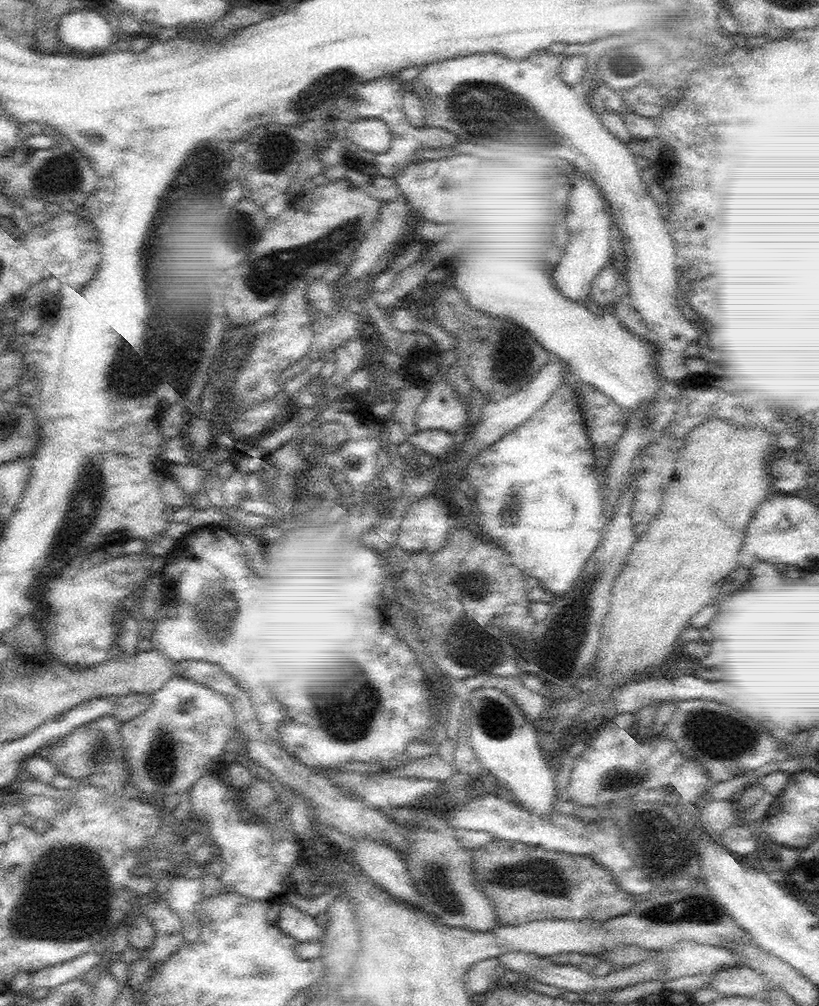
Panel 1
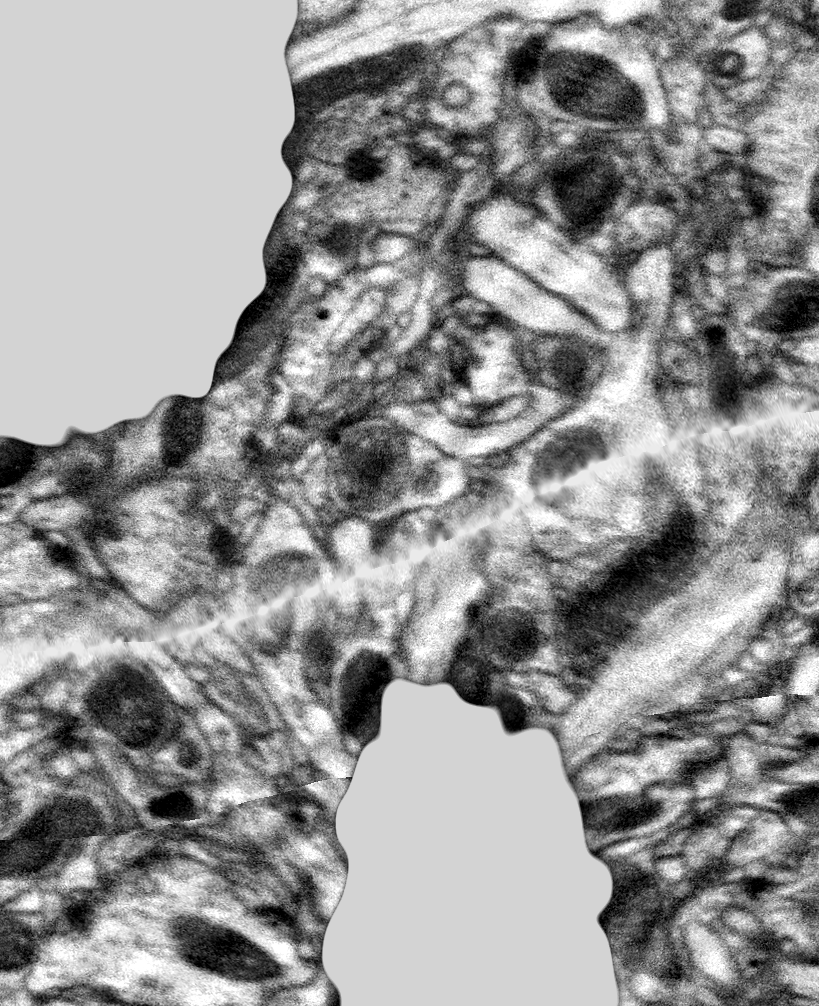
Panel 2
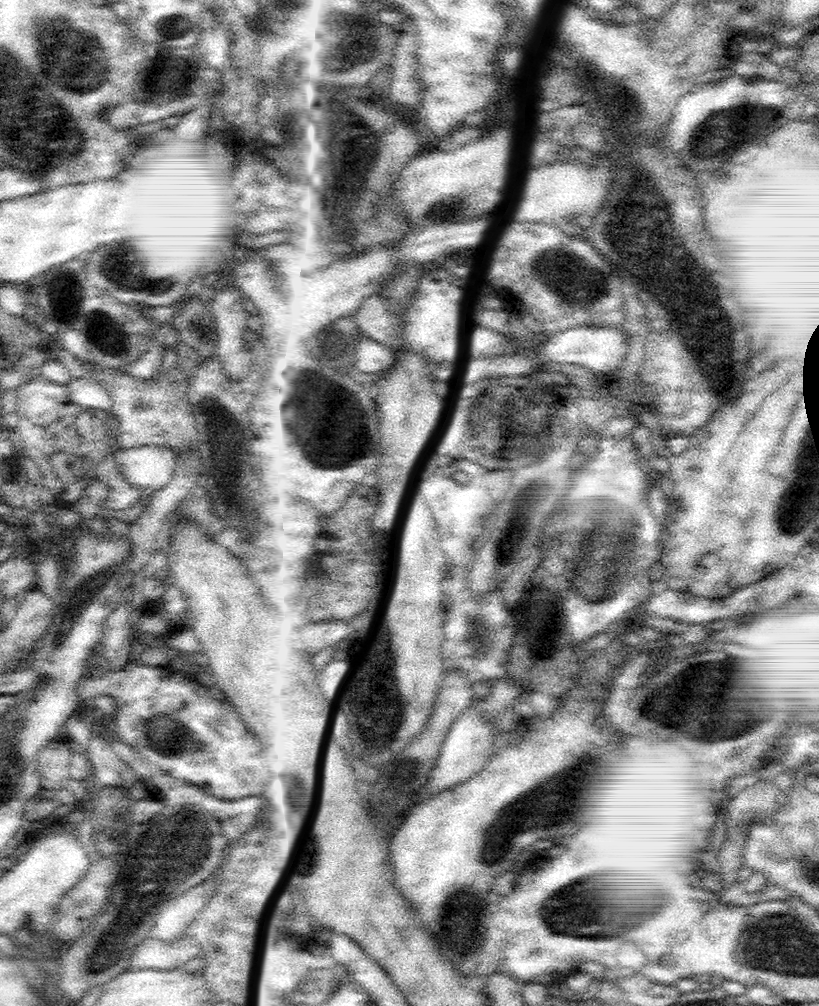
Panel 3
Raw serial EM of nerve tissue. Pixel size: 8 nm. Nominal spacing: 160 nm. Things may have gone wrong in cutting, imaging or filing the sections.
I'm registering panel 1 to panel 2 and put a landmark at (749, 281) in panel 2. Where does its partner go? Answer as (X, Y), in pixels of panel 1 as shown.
(675, 283)

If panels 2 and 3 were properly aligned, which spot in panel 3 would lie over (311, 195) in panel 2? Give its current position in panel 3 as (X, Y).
(569, 150)

